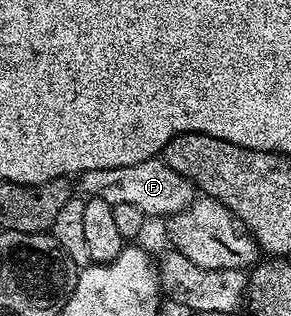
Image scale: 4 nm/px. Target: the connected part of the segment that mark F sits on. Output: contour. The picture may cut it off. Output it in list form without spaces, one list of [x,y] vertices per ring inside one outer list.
[[[162,158],[138,162],[134,166],[114,166],[110,170],[86,170],[85,172],[79,173],[78,188],[79,191],[81,188],[85,192],[83,195],[88,198],[100,196],[102,202],[138,206],[138,210],[142,210],[145,217],[148,218],[152,218],[152,216],[171,218],[174,214],[178,214],[184,210],[186,206],[190,206],[198,196],[196,185],[191,184],[182,174],[178,174],[178,170],[170,170],[170,166],[166,166],[166,162]]]

